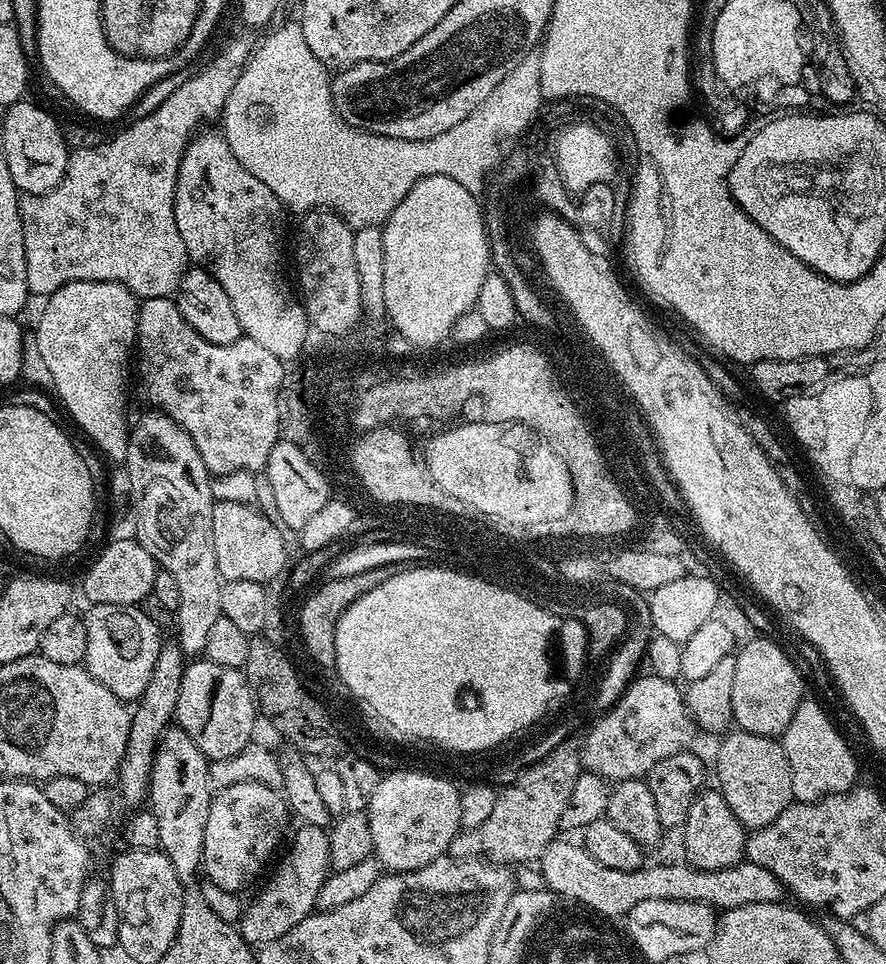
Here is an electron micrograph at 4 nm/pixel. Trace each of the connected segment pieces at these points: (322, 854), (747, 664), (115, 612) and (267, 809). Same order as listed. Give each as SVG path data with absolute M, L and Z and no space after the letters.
M309 824L300 826L296 837L292 840L292 845L288 848L288 853L282 856L279 857L280 865L278 860L271 869L272 877L270 872L263 881L264 889L257 894L256 901L243 909L243 915L239 920L240 937L250 946L263 946L274 942L282 938L282 934L294 930L298 922L312 915L316 908L318 890L322 890L332 868L328 832Z
M756 638L739 645L735 653L736 665L734 666L734 694L732 695L732 718L735 727L742 732L762 734L773 738L783 737L786 726L798 710L801 700L805 699L804 680L796 669L796 664L775 644L772 638Z
M94 604L87 609L88 613L83 613L82 619L86 626L86 654L84 655L83 667L88 673L110 694L117 696L119 700L125 702L135 702L140 699L140 695L146 690L146 682L150 682L150 673L154 670L154 662L158 662L158 650L162 643L160 632L156 629L156 624L143 611L143 607L127 604L126 606L114 606L113 604Z
M238 782L219 789L210 802L210 818L206 818L200 859L203 875L222 890L243 893L243 888L250 887L256 879L259 881L273 863L276 847L288 828L288 820L288 801L271 784Z

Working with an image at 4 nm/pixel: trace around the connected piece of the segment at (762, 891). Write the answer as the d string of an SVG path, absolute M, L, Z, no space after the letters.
M557 838L550 842L550 846L546 846L538 861L538 869L545 878L547 891L557 897L565 896L576 904L585 904L600 916L627 917L628 912L638 906L638 902L647 900L689 900L710 904L717 910L727 910L758 902L779 904L786 896L783 882L770 874L766 866L758 866L749 859L722 870L693 868L687 862L654 864L653 868L645 866L633 872L610 870L610 866L602 866L602 862L590 858L583 843L576 841L575 844L572 840Z

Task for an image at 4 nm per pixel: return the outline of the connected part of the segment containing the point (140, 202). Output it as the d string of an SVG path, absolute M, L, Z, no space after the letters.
M232 40L201 72L193 74L189 80L184 80L153 112L145 114L141 120L133 122L129 128L124 128L116 137L109 139L102 145L94 146L93 149L78 149L73 151L68 158L66 174L54 186L42 196L25 195L20 201L20 213L22 214L22 234L26 242L26 282L29 293L33 297L47 298L62 286L70 282L82 282L83 280L93 280L94 282L118 282L126 286L140 300L149 300L159 296L171 297L180 286L180 280L184 277L186 269L190 264L190 257L186 250L186 242L182 242L182 234L178 234L178 222L174 222L174 198L176 197L176 183L178 182L178 170L184 157L184 152L188 148L188 143L192 137L197 135L198 129L207 120L212 120L223 113L226 102L230 98L230 90L234 90L234 82L242 74L245 64L248 62L250 47L244 40Z

